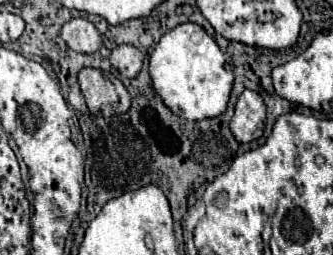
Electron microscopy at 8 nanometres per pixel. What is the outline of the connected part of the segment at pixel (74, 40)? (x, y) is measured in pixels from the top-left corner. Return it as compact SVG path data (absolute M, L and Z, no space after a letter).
M83 17L67 21L61 29L61 37L77 53L95 53L101 47L101 33Z

